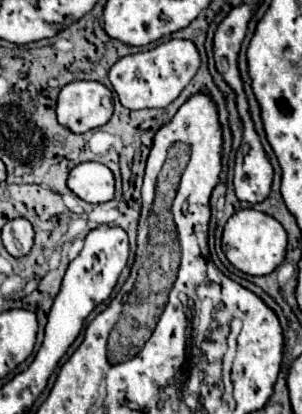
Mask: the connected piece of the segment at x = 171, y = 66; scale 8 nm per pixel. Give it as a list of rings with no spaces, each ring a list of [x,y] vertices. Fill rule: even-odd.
[[[172,39],[150,51],[134,53],[116,61],[114,67],[110,69],[110,83],[118,93],[120,103],[128,109],[166,107],[192,81],[198,67],[200,67],[200,55],[194,43],[186,39]]]

